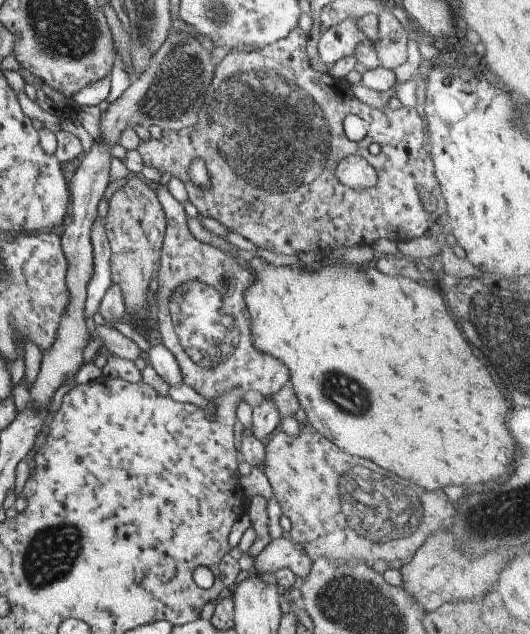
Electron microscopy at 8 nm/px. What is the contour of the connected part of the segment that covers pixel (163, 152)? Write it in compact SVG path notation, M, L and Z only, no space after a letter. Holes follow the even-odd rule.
M301 28L293 29L286 37L279 39L276 43L267 45L259 50L251 52L232 51L223 59L218 60L213 80L205 95L205 102L202 105L202 111L199 114L199 122L192 127L178 130L163 130L161 139L142 140L137 147L145 162L146 166L156 165L160 171L172 171L172 175L179 177L184 183L189 200L195 205L202 216L207 219L218 220L230 232L238 233L246 237L257 247L262 247L272 251L272 253L282 253L282 255L298 255L313 248L317 252L327 254L334 251L337 247L353 247L353 246L370 246L382 237L388 238L390 241L403 242L420 236L431 229L431 225L438 220L440 215L444 215L446 211L446 202L442 197L438 180L435 176L435 169L429 150L427 148L428 137L426 132L426 123L421 109L409 108L402 106L400 109L393 110L388 107L377 109L362 103L354 96L351 89L344 81L337 80L330 73L322 73L315 71L308 61L306 53L306 42L309 35ZM348 115L359 115L366 123L368 133L362 141L350 141L345 134L343 123ZM348 156L362 156L378 174L378 181L374 187L357 190L342 185L335 174L337 163ZM196 158L202 159L207 165L210 176L210 188L199 189L191 180L189 167L191 161Z

